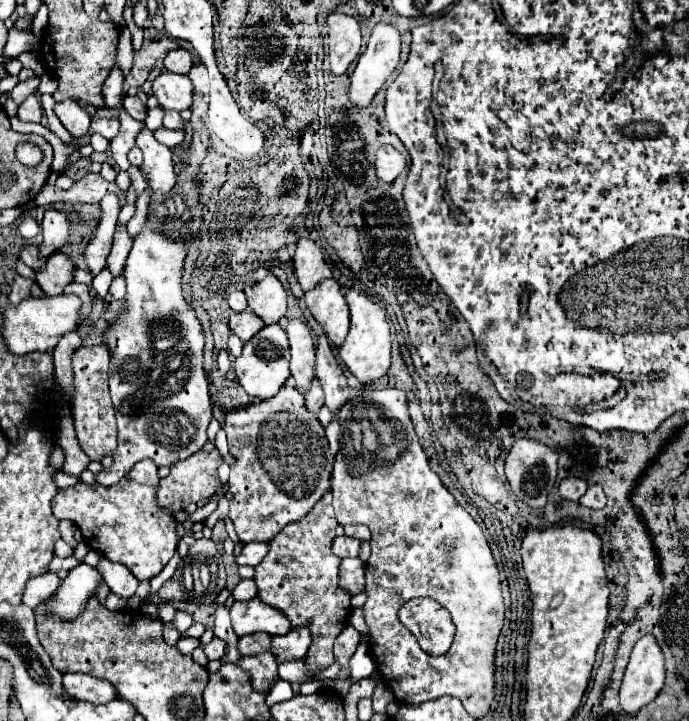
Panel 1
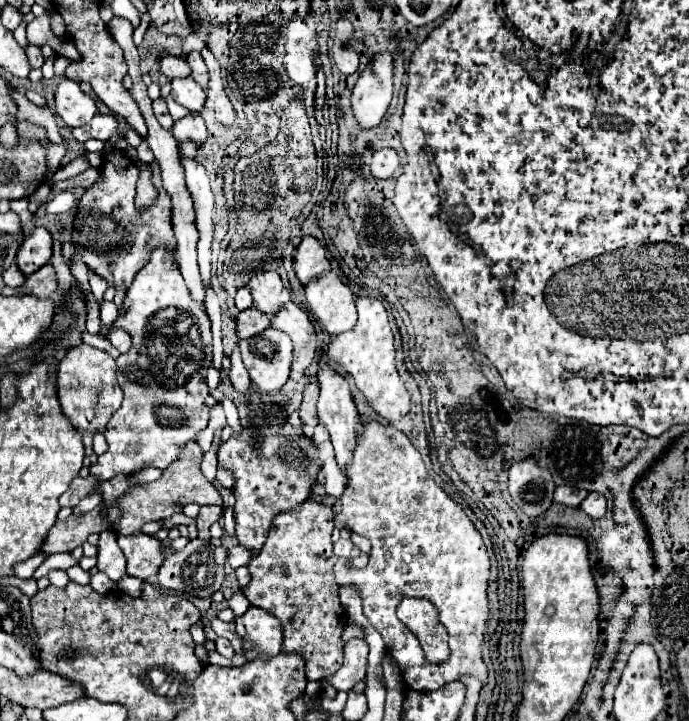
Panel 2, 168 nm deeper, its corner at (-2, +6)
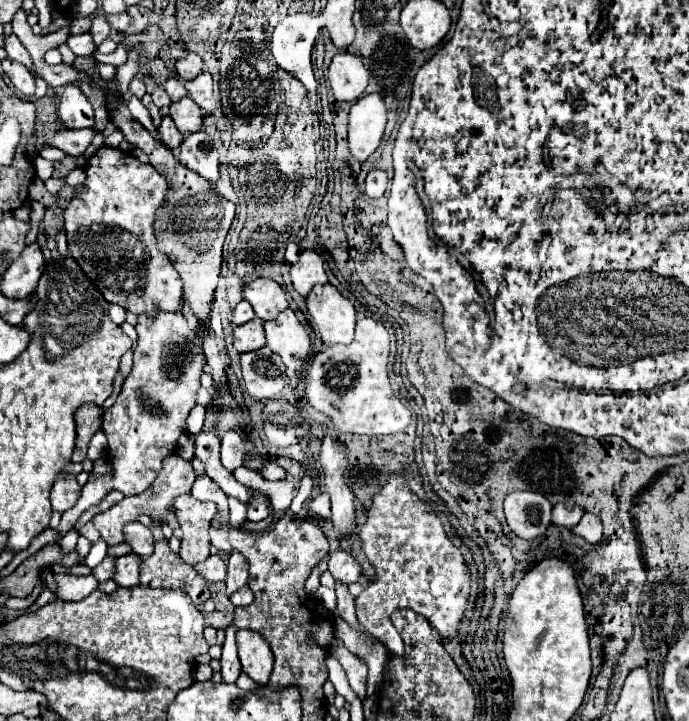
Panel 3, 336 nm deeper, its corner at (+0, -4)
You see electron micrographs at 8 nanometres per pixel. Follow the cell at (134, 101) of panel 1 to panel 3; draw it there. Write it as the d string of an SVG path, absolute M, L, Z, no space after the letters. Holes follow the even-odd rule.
M163 116L161 120L161 126L159 126L159 132L161 132L161 138L163 142L169 146L169 148L177 148L183 140L183 134L177 130L175 122L171 116Z

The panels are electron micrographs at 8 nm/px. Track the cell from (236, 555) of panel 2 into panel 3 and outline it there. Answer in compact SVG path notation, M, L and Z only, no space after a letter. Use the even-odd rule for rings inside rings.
M215 554L215 556L209 556L205 562L197 564L195 570L201 572L207 582L221 582L221 580L227 578L227 564L225 564L225 560L223 560L221 556L217 556L217 554Z

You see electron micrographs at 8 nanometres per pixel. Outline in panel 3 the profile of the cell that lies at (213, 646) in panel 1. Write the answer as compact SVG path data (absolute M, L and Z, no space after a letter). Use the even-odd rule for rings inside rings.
M235 624L227 626L225 630L225 644L223 644L223 656L221 656L221 674L223 682L235 682L239 672L241 672L241 663L238 657L237 640L235 640Z

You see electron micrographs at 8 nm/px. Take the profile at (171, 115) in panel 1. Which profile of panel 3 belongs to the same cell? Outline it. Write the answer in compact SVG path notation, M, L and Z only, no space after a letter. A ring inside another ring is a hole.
M193 132L183 138L177 148L177 158L183 166L197 172L205 180L219 178L219 156L213 140L205 132Z

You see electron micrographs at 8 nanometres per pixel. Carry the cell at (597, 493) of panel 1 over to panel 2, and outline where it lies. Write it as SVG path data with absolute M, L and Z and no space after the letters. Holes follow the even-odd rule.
M591 492L591 494L581 502L579 508L581 508L585 514L589 514L593 520L597 520L597 518L603 518L603 516L605 516L607 500L605 500L601 494Z

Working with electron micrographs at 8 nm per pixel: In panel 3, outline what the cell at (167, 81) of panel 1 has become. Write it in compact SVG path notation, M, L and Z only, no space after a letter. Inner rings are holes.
M189 96L181 98L179 102L173 102L169 106L169 114L171 114L173 122L177 124L179 132L183 132L183 134L191 134L191 132L197 132L203 128L201 108Z

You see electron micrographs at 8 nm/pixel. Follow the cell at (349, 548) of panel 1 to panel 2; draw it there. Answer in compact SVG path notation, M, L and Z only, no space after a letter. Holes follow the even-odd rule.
M339 538L335 544L333 544L333 552L337 558L353 558L353 556L359 556L359 548L349 540L349 538Z

